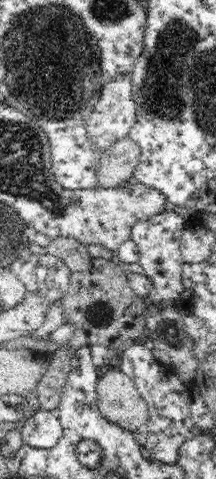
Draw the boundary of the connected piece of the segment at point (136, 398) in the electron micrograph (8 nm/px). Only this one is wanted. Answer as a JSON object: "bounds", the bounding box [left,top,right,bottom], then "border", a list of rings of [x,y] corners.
{"bounds":[97,369,149,433],"border":[[[111,369],[103,374],[98,383],[97,400],[103,418],[132,433],[145,429],[149,405],[125,373]]]}

